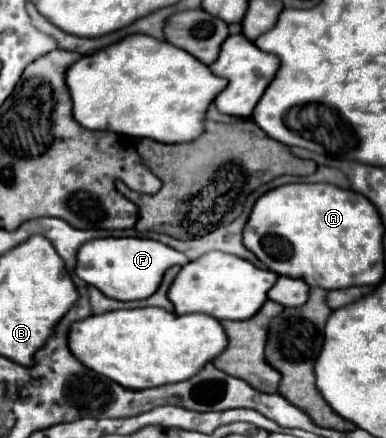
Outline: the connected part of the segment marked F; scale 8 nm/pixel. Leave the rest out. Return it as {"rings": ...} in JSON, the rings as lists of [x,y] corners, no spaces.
{"rings":[[[100,238],[100,240],[88,240],[88,244],[80,246],[80,252],[76,254],[76,276],[82,278],[86,284],[96,286],[102,294],[116,300],[142,300],[156,292],[160,286],[162,274],[166,268],[180,264],[184,266],[188,258],[158,242],[148,238]]]}

